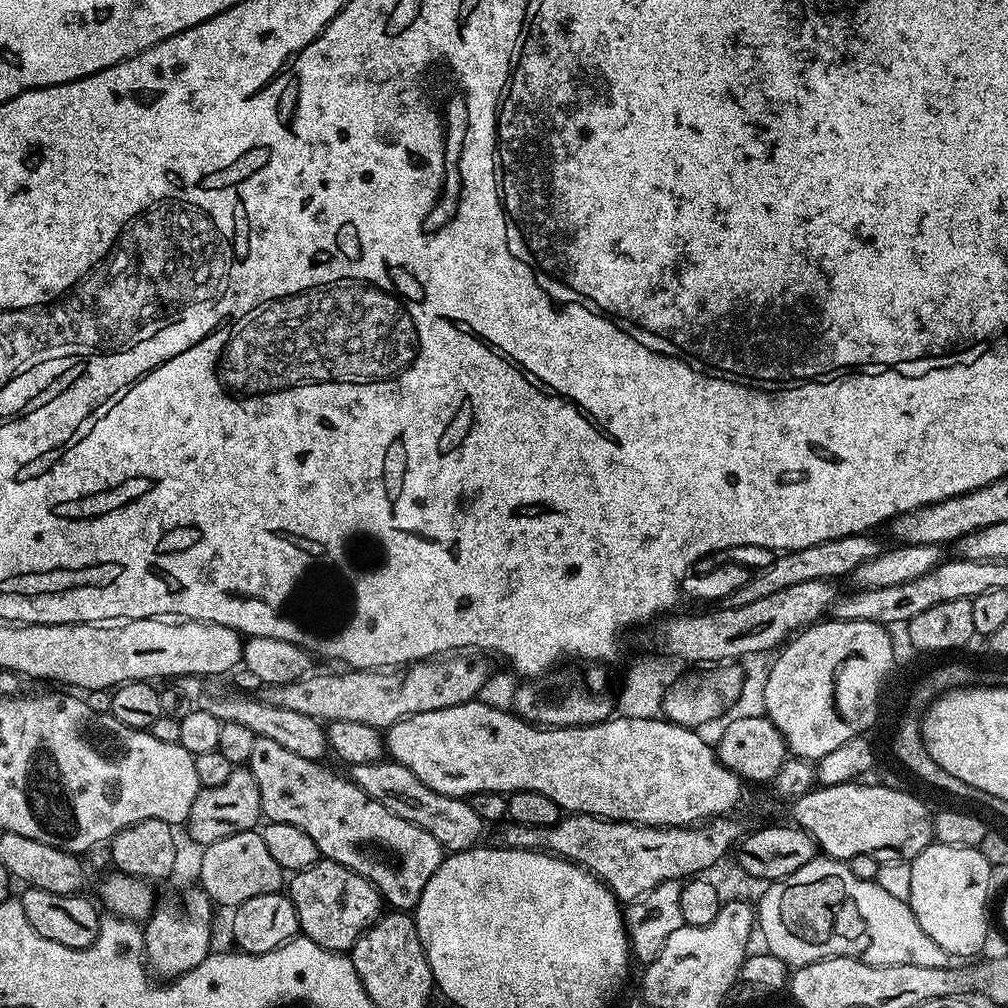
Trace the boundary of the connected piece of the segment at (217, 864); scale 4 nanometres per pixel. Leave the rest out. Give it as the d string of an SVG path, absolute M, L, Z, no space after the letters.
M249 830L230 834L213 844L203 845L200 856L199 887L212 899L213 905L220 904L227 910L235 910L242 902L258 898L258 894L279 892L285 887L286 873L278 862L274 862L259 831Z

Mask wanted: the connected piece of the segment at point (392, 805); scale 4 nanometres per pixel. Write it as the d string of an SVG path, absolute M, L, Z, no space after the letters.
M385 758L378 762L362 762L351 765L346 775L366 793L374 802L386 806L398 818L406 818L406 822L414 822L414 826L422 826L426 834L438 838L440 847L445 853L464 852L468 848L475 848L481 843L480 835L486 829L486 821L474 814L474 806L467 799L458 796L438 794L438 790L430 790L426 782L413 774L406 766L397 760Z

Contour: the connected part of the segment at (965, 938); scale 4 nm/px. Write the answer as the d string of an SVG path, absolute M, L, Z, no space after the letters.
M933 842L911 860L908 905L918 918L918 926L949 957L972 956L988 936L988 891L992 888L993 865L979 848L946 846Z

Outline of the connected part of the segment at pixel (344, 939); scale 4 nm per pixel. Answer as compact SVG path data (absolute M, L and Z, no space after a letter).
M319 859L314 866L295 873L287 881L286 895L298 910L303 939L313 940L331 952L347 953L358 938L382 915L382 897L362 874L333 860Z

